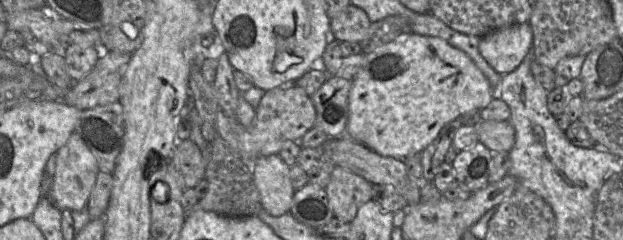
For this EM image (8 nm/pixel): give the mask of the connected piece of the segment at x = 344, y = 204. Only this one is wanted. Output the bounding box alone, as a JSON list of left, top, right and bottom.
[325,167,372,222]

